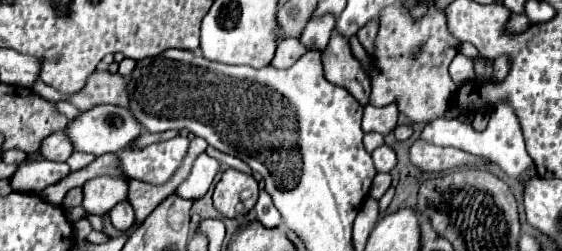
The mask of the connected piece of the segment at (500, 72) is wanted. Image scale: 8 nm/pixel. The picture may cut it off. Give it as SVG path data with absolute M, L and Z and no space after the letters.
M496 57L494 59L494 79L496 81L500 81L500 79L504 79L506 77L506 73L508 73L508 57Z

